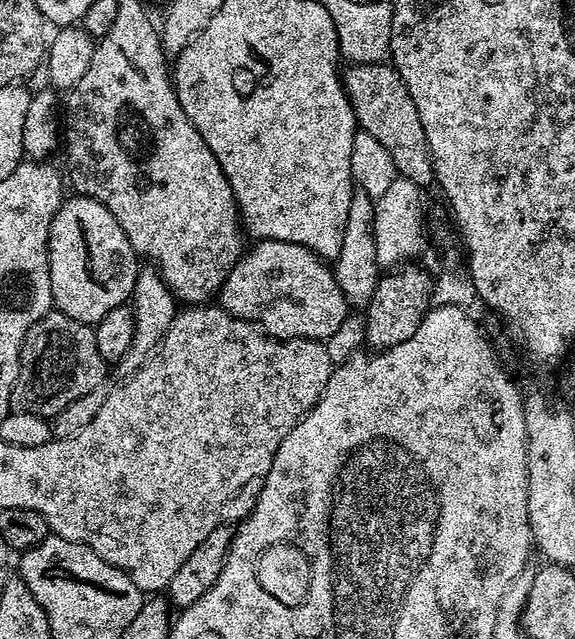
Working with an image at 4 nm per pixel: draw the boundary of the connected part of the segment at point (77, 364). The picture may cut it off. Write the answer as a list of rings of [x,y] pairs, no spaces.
[[[55,310],[48,312],[26,334],[20,351],[18,378],[12,387],[11,411],[51,418],[74,398],[90,394],[106,378],[106,361],[98,354],[93,325],[83,324]]]

